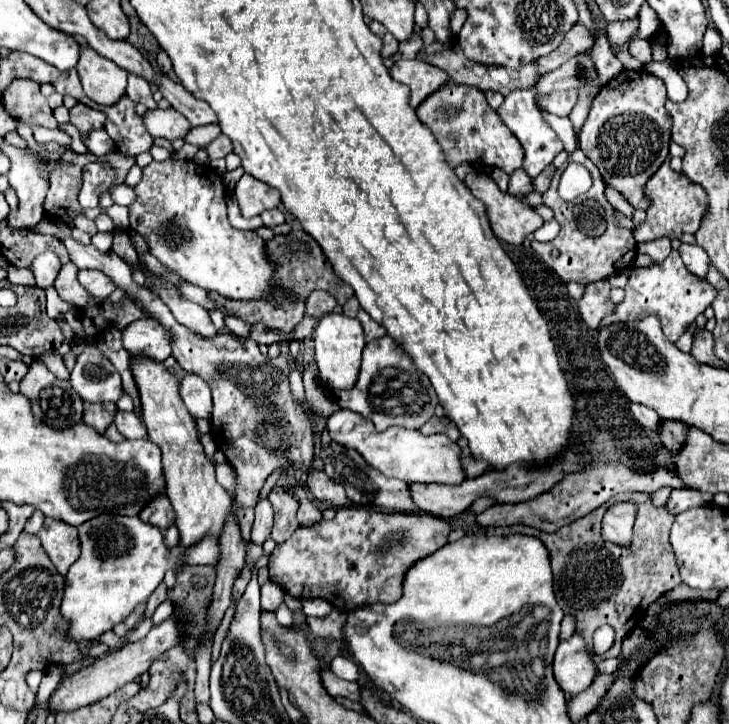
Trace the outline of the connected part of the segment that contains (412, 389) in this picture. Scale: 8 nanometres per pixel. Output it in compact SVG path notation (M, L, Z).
M383 337L365 345L357 383L353 385L353 389L335 391L335 403L341 409L355 411L373 421L375 429L379 431L385 431L387 427L419 429L433 417L437 395L429 379L411 363L409 355L391 337Z

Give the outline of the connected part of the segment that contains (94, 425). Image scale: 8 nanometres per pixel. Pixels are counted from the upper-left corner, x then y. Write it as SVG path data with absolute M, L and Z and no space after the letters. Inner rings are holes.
M97 403L97 405L85 405L83 413L83 423L99 433L103 433L111 423L113 423L113 413L115 413L115 403Z

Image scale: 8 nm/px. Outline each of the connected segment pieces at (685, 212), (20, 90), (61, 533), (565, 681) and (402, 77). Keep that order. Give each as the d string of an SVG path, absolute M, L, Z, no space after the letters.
M667 157L667 161L657 169L657 173L645 185L645 197L649 199L649 207L645 221L633 229L633 237L637 243L647 243L659 239L661 235L675 239L681 233L695 233L699 229L701 217L707 211L707 195L703 187L689 181L683 173L679 175L677 171L673 171L669 159L671 157Z
M15 79L5 89L5 109L11 117L17 117L27 125L39 123L49 129L59 127L47 103L47 97L43 97L39 91L39 83L31 79Z
M45 517L45 523L39 531L39 539L43 549L47 551L49 559L57 567L61 575L67 573L67 569L77 561L79 557L79 539L77 529L63 523Z
M573 635L569 641L559 643L553 659L553 675L565 693L581 693L591 685L595 673L597 667L591 663L587 645L579 635Z
M399 59L393 63L393 67L389 69L391 77L399 83L405 83L411 89L411 99L409 105L415 109L429 93L437 91L443 83L449 81L447 73L443 73L441 69L423 63L423 61L407 61L407 59Z

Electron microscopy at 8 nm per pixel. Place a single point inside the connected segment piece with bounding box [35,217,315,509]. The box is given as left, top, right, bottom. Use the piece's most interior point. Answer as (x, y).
(257, 426)

